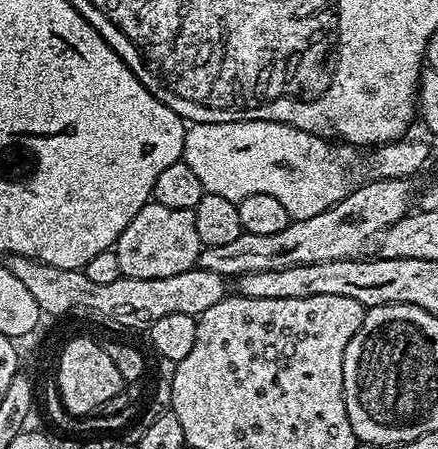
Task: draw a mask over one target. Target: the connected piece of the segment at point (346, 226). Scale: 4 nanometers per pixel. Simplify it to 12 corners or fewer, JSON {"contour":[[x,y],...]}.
{"contour":[[376,178],[281,232],[199,251],[228,280],[358,258],[413,206],[406,178]]}

